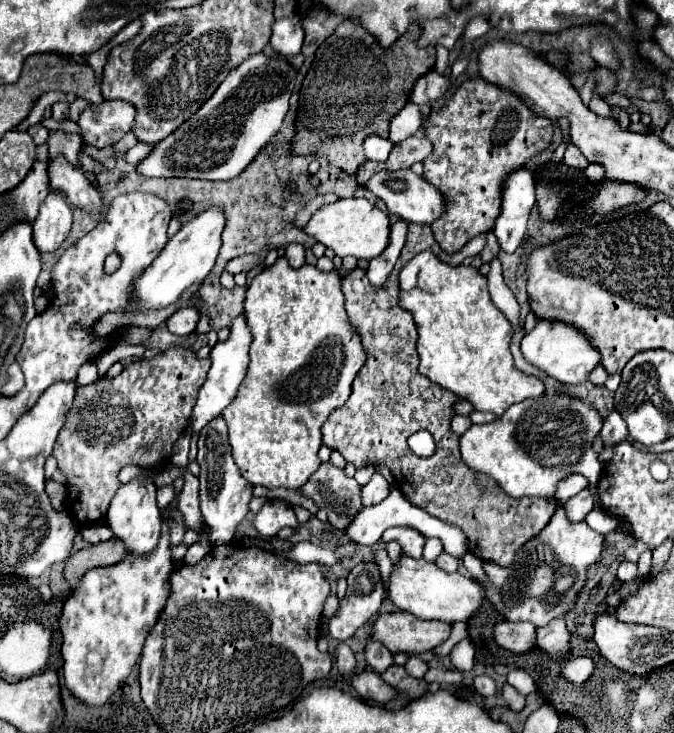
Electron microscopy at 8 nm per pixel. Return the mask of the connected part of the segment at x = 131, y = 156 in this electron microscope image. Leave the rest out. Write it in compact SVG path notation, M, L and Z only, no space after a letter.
M137 143L126 155L126 161L129 164L138 164L153 150L156 143Z

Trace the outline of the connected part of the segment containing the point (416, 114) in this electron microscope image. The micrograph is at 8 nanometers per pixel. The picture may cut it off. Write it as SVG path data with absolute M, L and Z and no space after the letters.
M408 102L392 120L390 124L390 140L402 142L414 136L422 128L422 110L418 104Z

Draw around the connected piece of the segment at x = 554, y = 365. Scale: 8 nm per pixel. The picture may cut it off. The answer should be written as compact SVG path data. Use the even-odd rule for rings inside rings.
M536 320L536 326L522 338L522 354L530 364L564 384L582 384L600 366L600 354L596 354L584 332L570 324L560 324L560 320Z

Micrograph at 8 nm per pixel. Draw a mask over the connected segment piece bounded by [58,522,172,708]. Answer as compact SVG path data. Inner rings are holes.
M168 524L162 526L162 538L158 546L146 558L124 558L114 566L108 568L94 568L80 578L76 590L64 600L62 614L60 614L60 632L62 632L62 658L64 658L64 684L74 698L90 708L104 706L112 694L120 688L124 678L136 668L136 662L142 654L146 636L150 634L152 626L156 624L160 612L164 610L166 598L170 596L170 572L172 572L172 558L170 558L170 538L168 538Z

